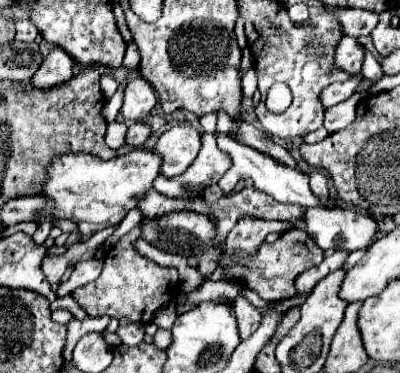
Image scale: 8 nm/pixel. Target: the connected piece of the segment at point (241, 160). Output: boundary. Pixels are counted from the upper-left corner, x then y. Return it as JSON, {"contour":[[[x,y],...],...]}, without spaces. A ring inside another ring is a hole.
{"contour":[[[217,134],[217,146],[221,148],[221,152],[227,152],[233,158],[233,166],[229,168],[229,174],[223,176],[223,180],[219,182],[219,186],[223,188],[225,194],[229,194],[233,190],[233,186],[237,186],[239,180],[247,180],[251,178],[253,186],[257,186],[259,190],[267,192],[269,196],[273,196],[275,200],[281,203],[300,203],[304,207],[323,207],[335,208],[337,202],[333,198],[329,198],[327,202],[321,202],[317,196],[311,192],[309,186],[309,174],[297,170],[297,168],[289,168],[287,164],[277,164],[277,160],[273,160],[271,156],[265,156],[263,152],[257,152],[255,148],[249,148],[241,142],[237,142],[235,138],[231,138],[229,134]]]}

